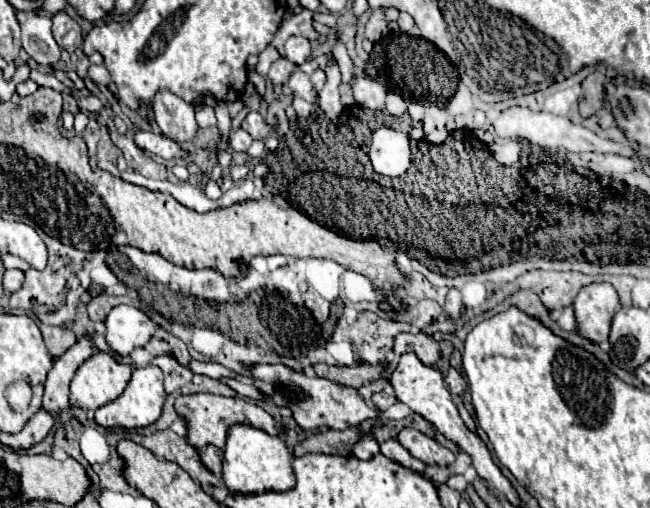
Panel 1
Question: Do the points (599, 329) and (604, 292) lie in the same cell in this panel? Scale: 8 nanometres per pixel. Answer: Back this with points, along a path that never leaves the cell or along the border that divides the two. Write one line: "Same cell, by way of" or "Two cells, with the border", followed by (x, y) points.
Same cell, by way of (603, 311)

